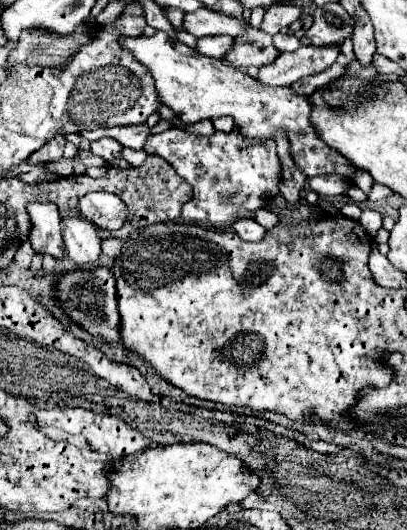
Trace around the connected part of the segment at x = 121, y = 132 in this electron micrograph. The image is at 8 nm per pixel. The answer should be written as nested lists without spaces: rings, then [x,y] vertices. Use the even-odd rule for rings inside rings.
[[[133,125],[133,127],[111,127],[111,129],[95,129],[95,131],[85,131],[81,133],[85,135],[89,141],[95,141],[99,137],[113,137],[117,139],[121,145],[131,147],[131,149],[143,149],[145,147],[145,139],[151,135],[149,125]]]

